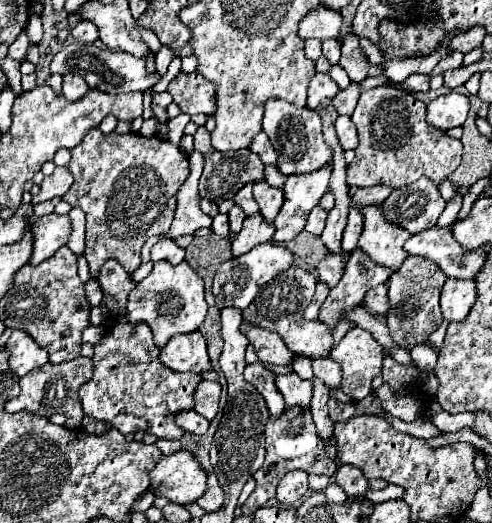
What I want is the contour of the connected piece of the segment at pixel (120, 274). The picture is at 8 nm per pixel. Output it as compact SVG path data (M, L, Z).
M107 260L101 268L99 286L105 294L111 294L119 302L117 316L109 318L107 332L101 344L95 346L93 356L93 378L81 386L79 398L87 416L109 422L121 434L131 432L149 432L165 440L181 440L183 430L173 422L173 416L185 410L193 410L193 394L201 382L199 374L193 372L173 372L167 366L161 366L159 348L153 344L153 334L149 326L139 324L131 326L125 318L127 294L135 288L135 282L115 260Z

